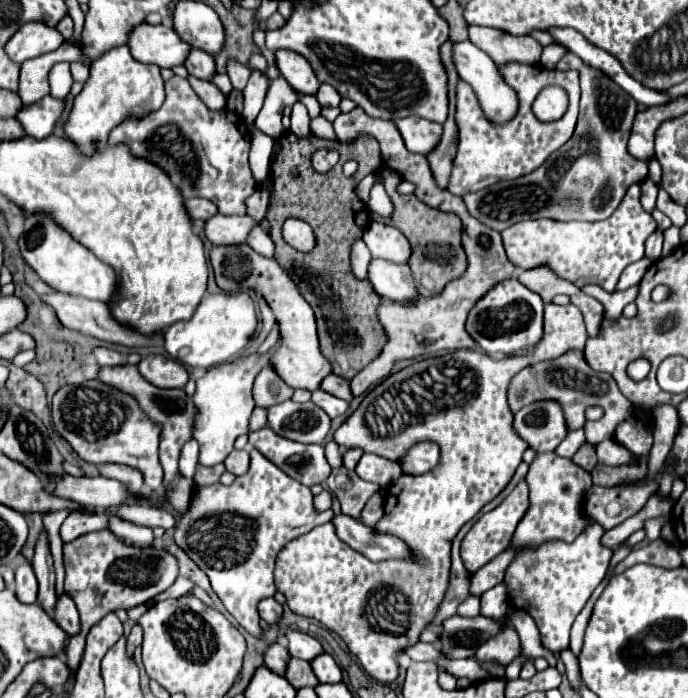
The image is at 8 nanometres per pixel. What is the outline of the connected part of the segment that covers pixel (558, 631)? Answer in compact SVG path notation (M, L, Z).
M590 520L588 530L584 530L572 544L552 540L536 548L518 548L514 560L506 568L504 584L508 588L510 604L518 610L526 610L534 618L542 646L554 654L568 648L574 618L580 614L596 586L604 580L610 550L600 544L602 534L602 526Z

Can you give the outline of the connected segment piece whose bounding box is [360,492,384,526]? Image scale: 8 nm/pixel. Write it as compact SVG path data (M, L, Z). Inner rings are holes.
M376 492L376 494L372 496L372 500L368 500L368 508L364 508L360 520L362 520L364 524L368 524L368 526L374 526L374 524L382 518L382 514L384 514L384 508L382 508L382 494Z

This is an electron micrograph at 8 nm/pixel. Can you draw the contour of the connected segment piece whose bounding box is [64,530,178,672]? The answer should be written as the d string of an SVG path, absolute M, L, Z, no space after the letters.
M108 530L82 534L80 538L64 544L64 570L66 570L64 590L78 606L82 622L82 632L70 638L70 644L66 646L64 654L66 666L72 672L76 672L76 666L80 666L86 634L92 624L96 624L100 618L104 618L108 612L116 608L128 610L152 600L156 594L172 586L178 576L176 558L170 556L168 552L160 548L126 546Z

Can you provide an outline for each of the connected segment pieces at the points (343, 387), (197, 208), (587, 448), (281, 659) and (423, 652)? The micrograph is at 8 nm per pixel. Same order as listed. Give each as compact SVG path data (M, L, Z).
M332 374L332 376L324 378L322 390L328 392L328 394L334 394L336 398L342 398L342 400L346 400L346 402L352 400L352 392L350 392L350 386L348 386L348 380L344 380L344 378L340 378L340 376L334 376L334 374Z
M190 198L184 200L184 206L188 208L188 214L192 220L208 220L210 216L214 216L218 212L216 204L204 198Z
M584 442L584 444L578 448L578 452L572 456L572 462L576 462L580 468L584 468L584 470L588 470L588 472L590 472L590 470L592 470L592 468L598 464L594 446Z
M276 642L276 644L268 646L268 652L264 652L264 664L266 664L272 672L276 672L276 674L282 676L284 670L286 670L286 660L288 660L288 656L290 656L288 650Z
M418 642L416 646L410 646L408 650L404 650L404 654L410 658L410 660L428 660L428 662L432 662L432 660L438 660L438 658L446 658L436 646L432 646L432 644L424 644L424 642Z

